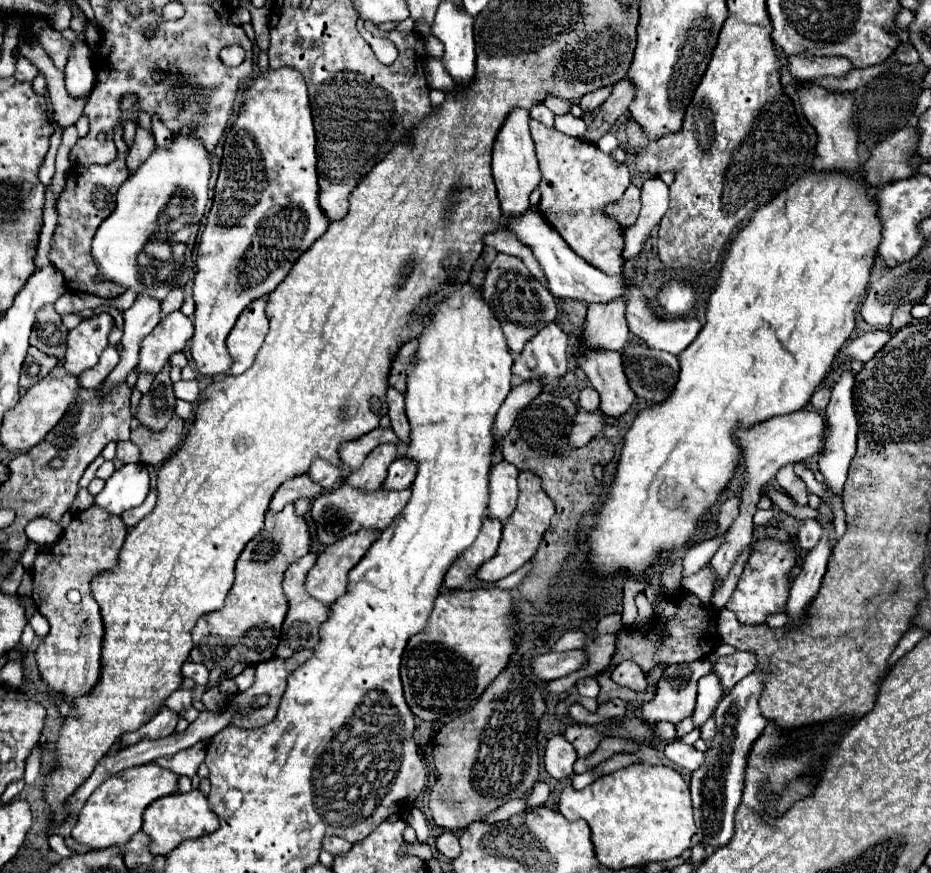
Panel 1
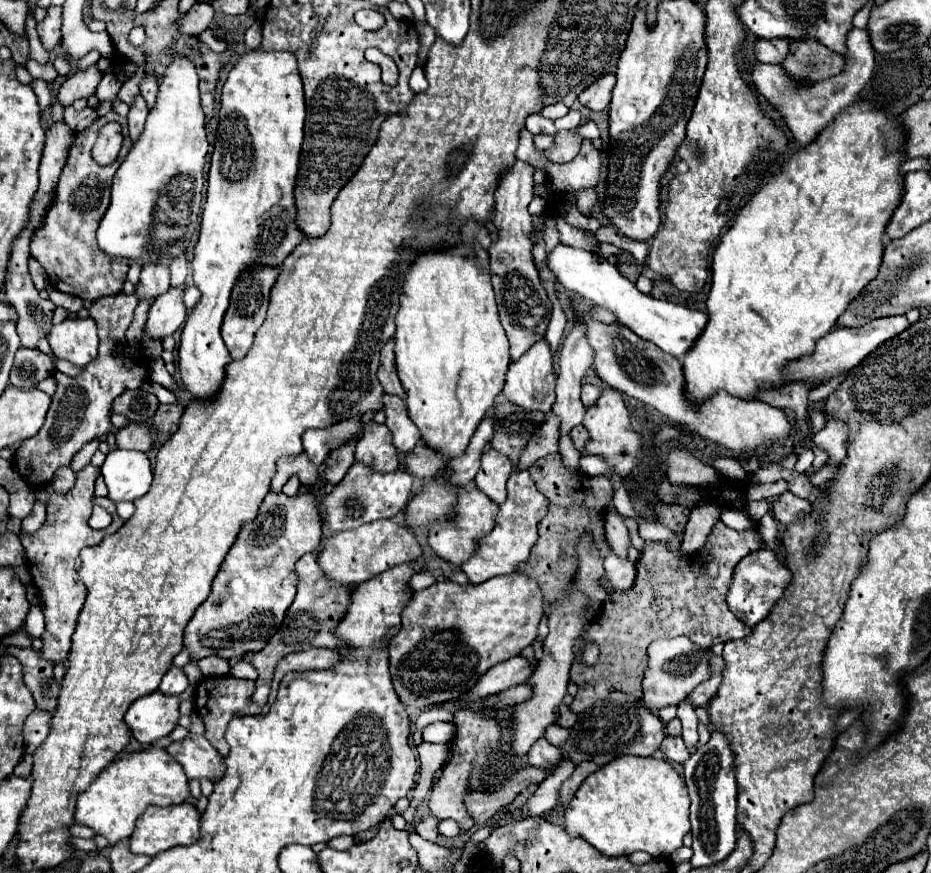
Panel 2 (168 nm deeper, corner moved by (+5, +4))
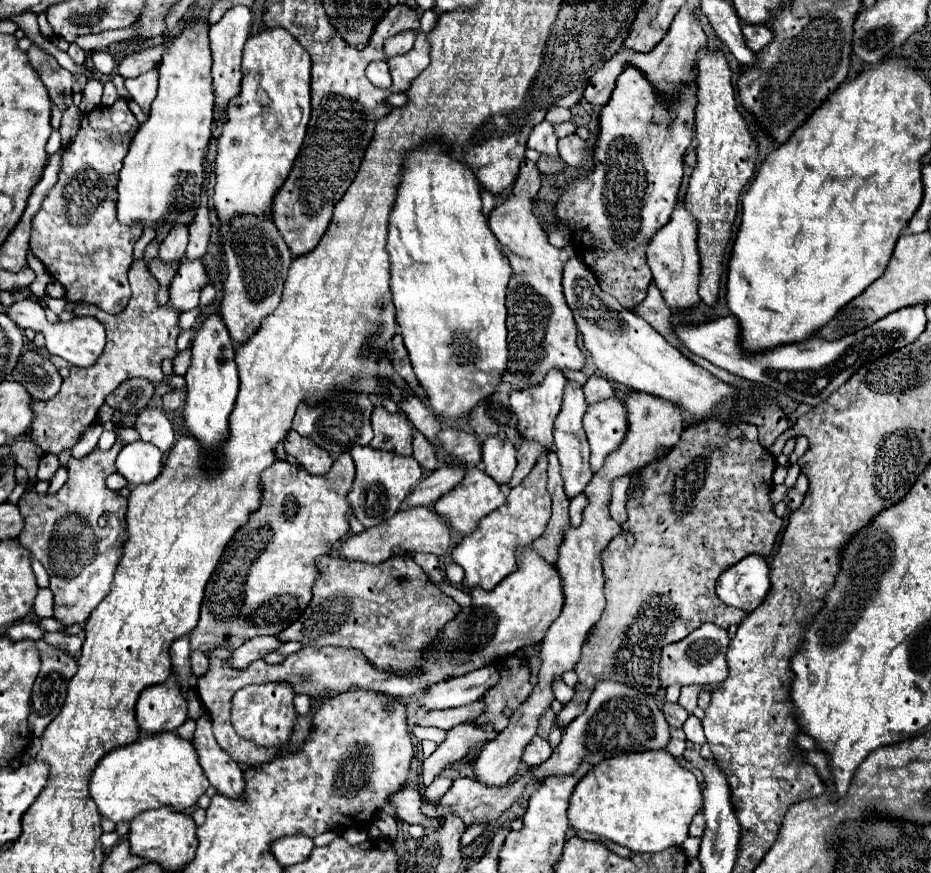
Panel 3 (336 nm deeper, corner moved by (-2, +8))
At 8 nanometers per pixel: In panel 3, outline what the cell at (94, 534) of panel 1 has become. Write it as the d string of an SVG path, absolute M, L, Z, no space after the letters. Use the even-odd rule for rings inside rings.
M117 438L113 448L107 452L95 448L83 458L71 458L69 460L69 480L61 486L59 492L41 496L33 488L33 490L25 492L19 500L19 510L23 512L23 518L25 518L25 528L19 534L19 544L27 546L33 560L39 560L43 564L43 568L47 570L49 590L53 592L53 602L55 602L55 618L59 622L63 622L65 626L83 624L87 620L87 616L91 614L91 610L107 596L107 592L111 588L113 572L123 554L123 544L127 540L127 522L125 522L127 498L123 498L115 490L109 490L105 484L107 476L117 472L115 458L123 446L125 446L125 442ZM101 514L107 514L105 526L97 524Z

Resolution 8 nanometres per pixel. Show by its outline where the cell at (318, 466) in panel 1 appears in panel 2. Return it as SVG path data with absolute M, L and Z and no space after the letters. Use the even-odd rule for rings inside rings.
M342 420L340 424L334 424L326 430L308 430L304 432L304 452L310 458L310 462L318 468L322 468L326 456L332 448L338 448L346 444L350 438L360 434L360 420Z

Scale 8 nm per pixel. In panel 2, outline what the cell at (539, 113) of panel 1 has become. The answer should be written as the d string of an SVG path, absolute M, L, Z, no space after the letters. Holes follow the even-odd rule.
M530 114L526 118L526 128L532 132L532 134L556 134L556 128L554 128L554 122L544 118L542 114Z

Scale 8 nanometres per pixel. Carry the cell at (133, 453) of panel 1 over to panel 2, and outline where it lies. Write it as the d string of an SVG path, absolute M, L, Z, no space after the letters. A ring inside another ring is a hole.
M128 424L116 432L116 446L120 450L148 452L154 446L154 436L146 424Z

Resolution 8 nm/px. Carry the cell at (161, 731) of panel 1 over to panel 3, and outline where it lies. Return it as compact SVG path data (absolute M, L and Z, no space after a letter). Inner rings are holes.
M171 676L161 684L145 688L135 712L143 732L173 732L187 720L187 700L183 698L181 686Z

